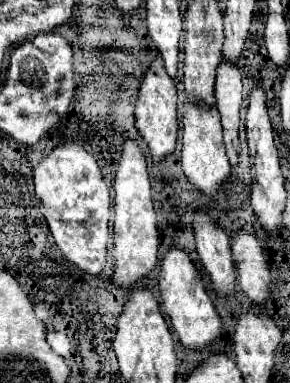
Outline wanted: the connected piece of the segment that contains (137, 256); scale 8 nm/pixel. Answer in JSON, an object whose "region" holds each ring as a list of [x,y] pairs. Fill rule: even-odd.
{"region":[[[124,139],[122,157],[114,177],[114,281],[130,285],[146,277],[158,259],[158,223],[152,203],[152,187],[146,169],[146,157],[134,139]]]}

